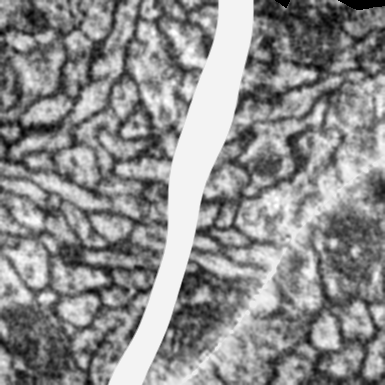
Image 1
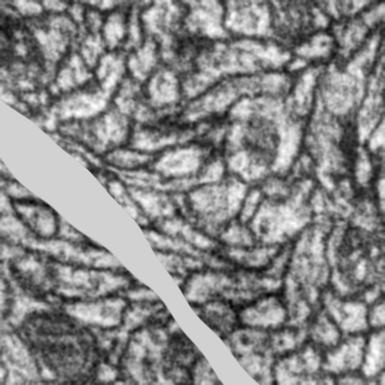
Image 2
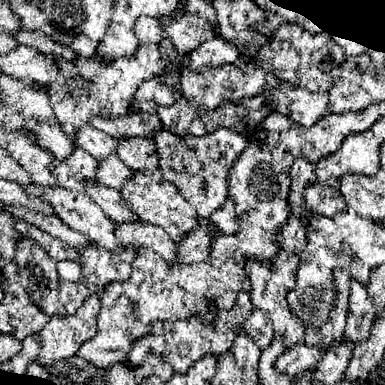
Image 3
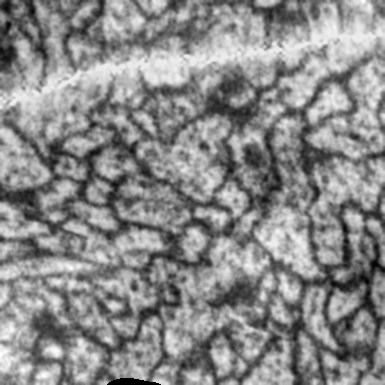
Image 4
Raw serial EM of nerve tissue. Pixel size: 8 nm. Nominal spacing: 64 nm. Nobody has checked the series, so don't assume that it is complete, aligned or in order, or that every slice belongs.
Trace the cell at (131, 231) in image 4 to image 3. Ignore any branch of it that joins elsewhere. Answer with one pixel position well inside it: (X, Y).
(137, 233)

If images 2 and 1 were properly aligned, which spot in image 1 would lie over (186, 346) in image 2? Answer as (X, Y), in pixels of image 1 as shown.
(187, 333)

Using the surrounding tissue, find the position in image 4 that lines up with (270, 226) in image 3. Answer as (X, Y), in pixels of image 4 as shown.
(272, 196)

